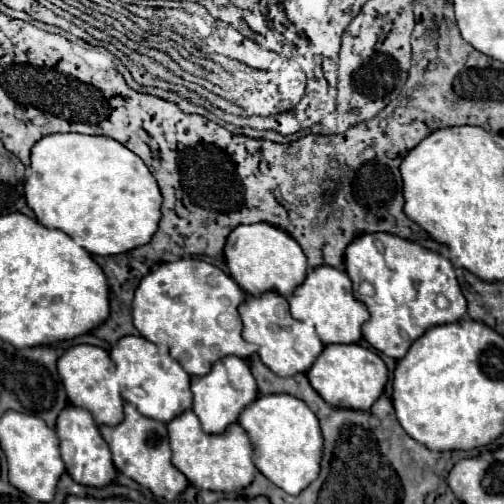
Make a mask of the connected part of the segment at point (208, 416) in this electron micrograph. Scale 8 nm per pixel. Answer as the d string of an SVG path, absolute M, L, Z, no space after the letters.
M225 356L217 360L209 374L193 376L191 378L191 392L193 392L193 412L197 414L201 426L209 434L221 434L229 424L233 424L245 404L257 398L257 384L249 370L247 360L239 356Z

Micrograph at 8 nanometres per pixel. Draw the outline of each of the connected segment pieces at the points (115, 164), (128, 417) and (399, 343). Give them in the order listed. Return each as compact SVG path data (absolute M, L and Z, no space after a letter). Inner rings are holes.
M59 132L43 136L31 148L29 176L25 178L23 186L25 186L27 206L35 212L37 220L45 228L63 230L87 252L99 256L123 254L147 244L157 232L157 224L161 220L163 198L157 180L135 152L131 152L129 148L107 136L89 136L75 132Z
M125 402L123 406L125 418L117 426L99 426L101 436L109 444L109 450L113 454L113 464L119 472L123 472L127 478L135 480L137 484L149 488L155 496L161 496L165 500L175 500L185 488L187 488L187 478L171 464L171 450L167 442L167 430L163 422L145 418Z
M373 232L373 234L359 234L345 250L345 272L349 274L353 282L355 296L367 306L371 318L363 324L363 338L377 348L379 352L399 360L405 356L413 340L417 340L427 328L437 324L449 324L457 322L467 314L467 302L461 294L461 288L455 278L455 268L447 258L441 254L423 248L421 244L415 244L411 240L405 240L395 234L387 232ZM363 282L369 282L375 288L373 296L361 296L357 290Z

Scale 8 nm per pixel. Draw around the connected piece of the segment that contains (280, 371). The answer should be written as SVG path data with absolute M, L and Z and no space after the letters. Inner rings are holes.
M277 292L247 296L239 306L239 316L243 320L243 338L259 346L257 354L261 362L277 376L295 376L299 372L307 372L323 350L323 342L317 338L315 328L295 320L289 312L287 300Z

